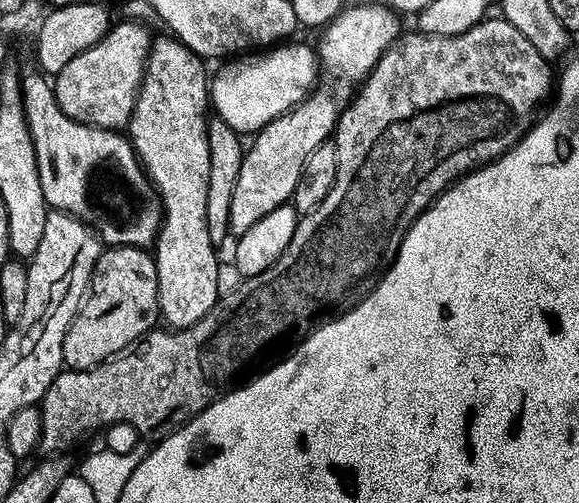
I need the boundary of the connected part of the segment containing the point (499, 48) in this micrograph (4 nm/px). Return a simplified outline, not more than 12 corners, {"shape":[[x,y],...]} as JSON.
{"shape":[[517,26],[400,35],[287,249],[41,401],[182,426],[360,304],[552,95]]}

